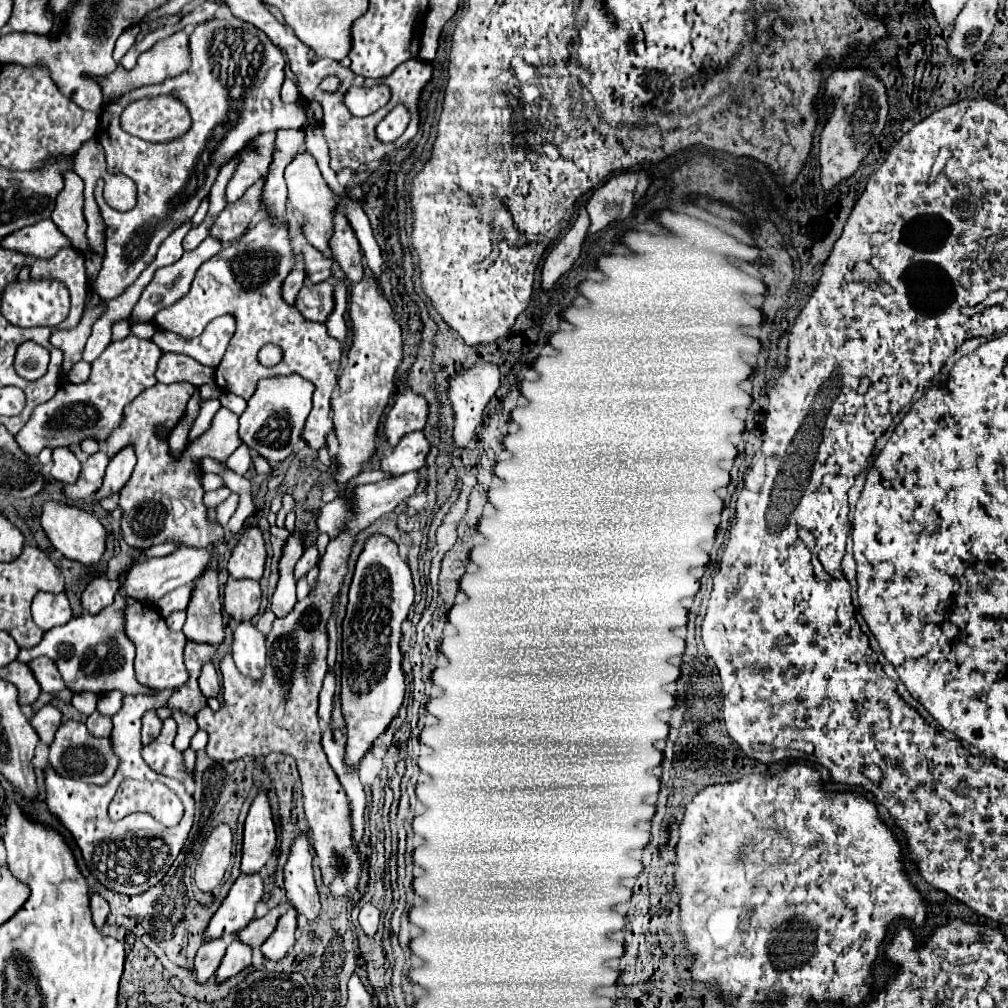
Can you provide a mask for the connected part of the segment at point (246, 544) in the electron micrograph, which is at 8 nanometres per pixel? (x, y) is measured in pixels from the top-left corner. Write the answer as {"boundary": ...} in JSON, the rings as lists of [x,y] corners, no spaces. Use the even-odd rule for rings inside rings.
{"boundary":[[[249,528],[241,542],[235,546],[227,570],[235,580],[249,578],[249,580],[261,580],[263,570],[265,570],[265,540],[259,528]]]}

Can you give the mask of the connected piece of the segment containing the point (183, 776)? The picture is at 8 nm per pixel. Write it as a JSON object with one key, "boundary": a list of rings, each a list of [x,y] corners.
{"boundary":[[[173,718],[163,722],[163,730],[159,736],[148,745],[143,746],[142,754],[150,768],[163,776],[175,778],[179,782],[191,782],[193,772],[185,768],[183,754],[173,746],[177,724]]]}

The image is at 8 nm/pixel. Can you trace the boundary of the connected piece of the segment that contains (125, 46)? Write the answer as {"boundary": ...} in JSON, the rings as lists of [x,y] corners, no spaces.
{"boundary":[[[131,26],[129,30],[125,30],[125,32],[119,36],[119,40],[117,40],[117,44],[115,44],[115,52],[113,52],[113,58],[115,58],[117,62],[119,62],[119,60],[125,56],[125,52],[135,44],[137,34],[139,34],[139,26]]]}

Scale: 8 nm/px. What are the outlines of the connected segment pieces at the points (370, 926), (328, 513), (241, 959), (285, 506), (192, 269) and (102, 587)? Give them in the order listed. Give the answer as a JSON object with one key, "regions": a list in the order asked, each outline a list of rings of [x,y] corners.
{"regions":[[[[365,904],[361,908],[361,912],[359,912],[359,924],[361,924],[361,928],[363,928],[363,932],[367,936],[375,936],[377,928],[379,928],[379,914],[381,914],[381,910],[373,908],[373,904],[371,904],[371,910],[369,910],[369,904]]],[[[335,498],[333,502],[321,508],[317,518],[317,530],[323,530],[323,534],[339,534],[341,528],[345,528],[345,506],[341,506],[341,498]]],[[[235,932],[235,938],[227,946],[223,962],[221,962],[219,970],[217,970],[217,982],[223,982],[223,980],[231,978],[233,974],[241,972],[243,968],[247,968],[251,964],[251,954],[253,954],[253,948],[243,944],[243,942],[239,942],[237,932]]],[[[285,495],[282,499],[282,507],[279,512],[276,514],[276,525],[279,527],[284,526],[284,520],[286,515],[294,510],[295,502],[290,495]]],[[[205,238],[195,250],[185,252],[185,254],[181,256],[181,260],[177,260],[175,264],[159,268],[159,270],[155,272],[153,280],[151,280],[151,282],[147,284],[147,288],[143,290],[139,302],[137,302],[135,310],[133,310],[131,320],[133,320],[133,322],[151,322],[153,316],[155,316],[159,310],[171,306],[171,304],[177,302],[181,296],[185,296],[185,294],[189,292],[189,288],[191,288],[191,282],[193,282],[193,278],[195,278],[197,268],[199,268],[205,260],[209,260],[211,256],[215,256],[217,252],[221,252],[221,248],[223,248],[223,246],[221,246],[219,242],[213,242],[213,238]]],[[[95,578],[87,584],[81,602],[83,602],[83,610],[87,610],[89,614],[99,614],[105,606],[113,604],[113,596],[119,590],[117,582],[109,582],[107,578]]]]}

